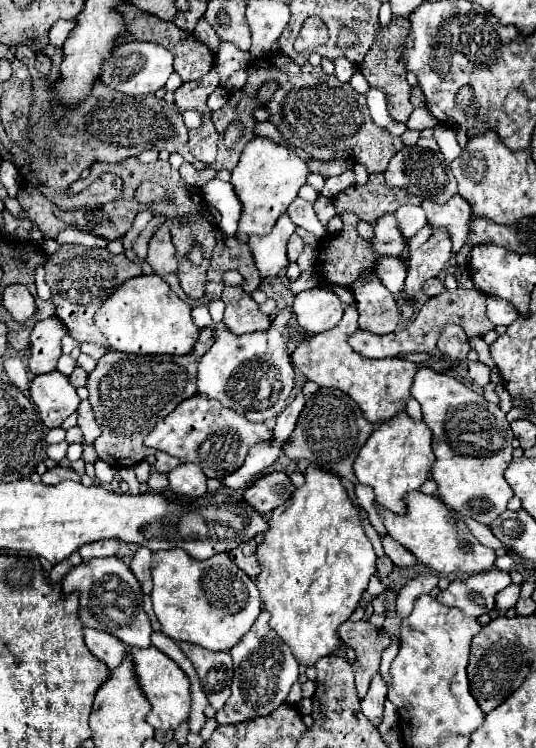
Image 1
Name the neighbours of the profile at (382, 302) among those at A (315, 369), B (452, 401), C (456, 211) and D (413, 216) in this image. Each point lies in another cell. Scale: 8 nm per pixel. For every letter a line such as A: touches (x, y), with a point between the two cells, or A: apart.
A: touches (358, 315)
B: apart
C: apart
D: apart

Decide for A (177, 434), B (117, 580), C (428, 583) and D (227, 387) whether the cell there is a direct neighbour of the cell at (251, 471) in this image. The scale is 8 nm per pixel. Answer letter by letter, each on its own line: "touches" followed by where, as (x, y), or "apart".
A: touches (246, 456)
B: apart
C: apart
D: apart

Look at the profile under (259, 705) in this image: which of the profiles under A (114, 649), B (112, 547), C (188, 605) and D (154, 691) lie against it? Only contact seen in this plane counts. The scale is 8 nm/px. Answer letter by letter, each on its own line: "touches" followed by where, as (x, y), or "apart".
A: apart
B: apart
C: touches (247, 631)
D: apart

